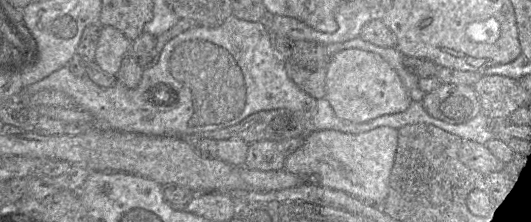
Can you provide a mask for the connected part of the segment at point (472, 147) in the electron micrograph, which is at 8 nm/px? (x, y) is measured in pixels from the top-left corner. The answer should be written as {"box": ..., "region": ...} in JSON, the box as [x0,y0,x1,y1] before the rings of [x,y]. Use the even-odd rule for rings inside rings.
{"box":[459,140,505,176],"region":[[[470,140],[463,141],[459,150],[459,157],[466,166],[486,176],[492,172],[503,170],[505,166],[494,156],[486,144]]]}

